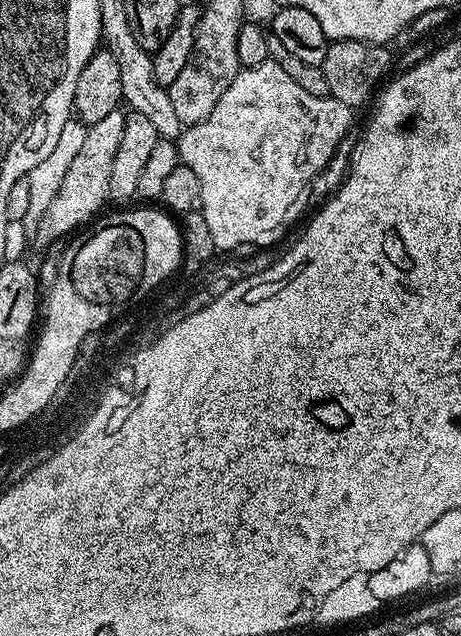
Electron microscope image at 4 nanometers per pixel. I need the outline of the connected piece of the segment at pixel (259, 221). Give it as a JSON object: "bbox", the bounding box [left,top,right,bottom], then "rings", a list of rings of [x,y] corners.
{"bbox":[177,60,352,252],"rings":[[[268,60],[265,64],[257,64],[257,68],[240,69],[239,75],[229,84],[229,88],[225,88],[225,92],[221,96],[221,100],[217,100],[217,108],[213,108],[213,112],[209,112],[209,116],[205,120],[201,120],[196,126],[188,126],[177,139],[179,148],[179,157],[182,165],[193,168],[193,172],[197,172],[197,176],[201,180],[201,200],[203,201],[203,219],[209,224],[209,230],[212,233],[213,244],[216,251],[219,252],[235,252],[238,246],[249,246],[253,242],[258,243],[261,236],[271,233],[273,230],[279,230],[283,225],[288,225],[289,208],[293,208],[293,204],[297,204],[299,199],[304,197],[305,191],[308,189],[309,183],[319,174],[326,165],[329,164],[330,158],[337,152],[338,145],[346,136],[347,132],[352,129],[351,114],[352,107],[341,104],[336,98],[313,96],[312,93],[305,92],[300,84],[292,79],[279,67],[277,63]]]}

